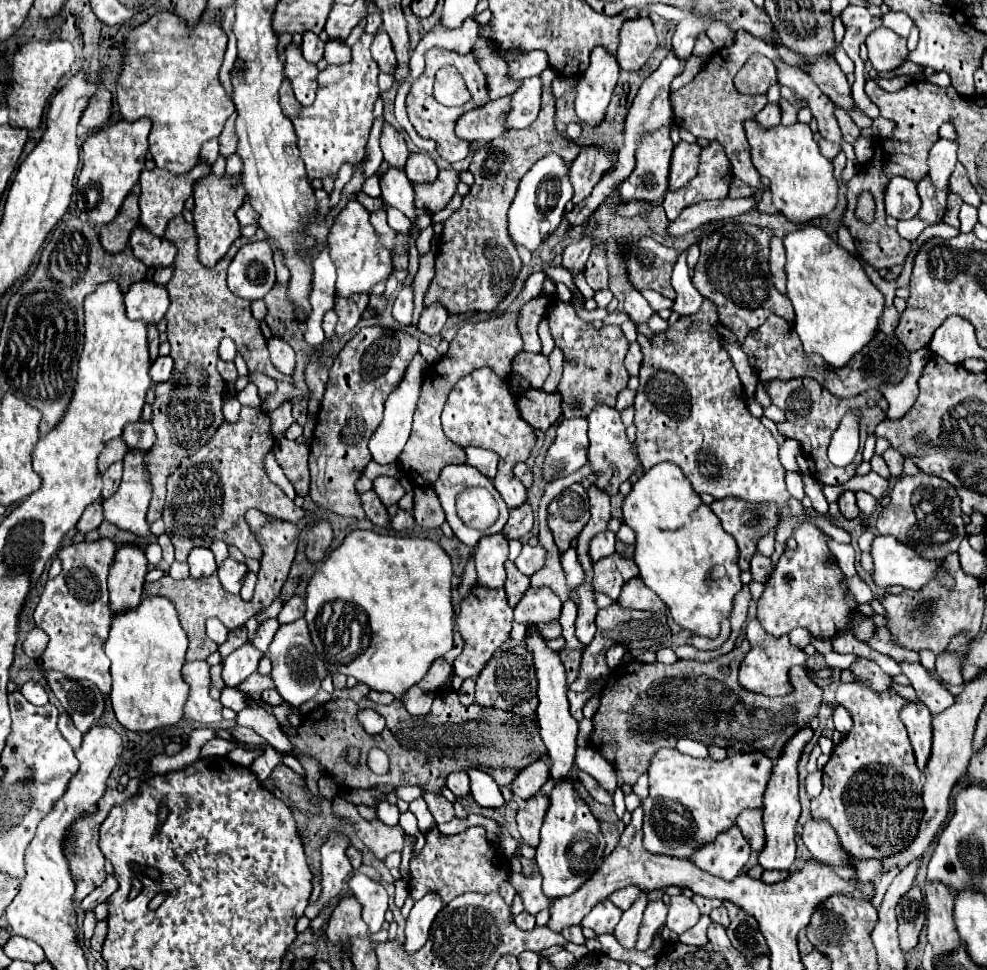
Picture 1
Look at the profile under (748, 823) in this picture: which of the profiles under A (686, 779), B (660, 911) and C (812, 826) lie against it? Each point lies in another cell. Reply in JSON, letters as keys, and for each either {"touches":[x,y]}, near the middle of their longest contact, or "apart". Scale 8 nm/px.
{"A":{"touches":[745,809]},"B":"apart","C":"apart"}

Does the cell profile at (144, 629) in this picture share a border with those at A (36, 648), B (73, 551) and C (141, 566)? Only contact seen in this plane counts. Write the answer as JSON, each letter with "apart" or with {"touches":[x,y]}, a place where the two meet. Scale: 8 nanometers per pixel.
{"A":"apart","B":{"touches":[107,656]},"C":{"touches":[129,608]}}

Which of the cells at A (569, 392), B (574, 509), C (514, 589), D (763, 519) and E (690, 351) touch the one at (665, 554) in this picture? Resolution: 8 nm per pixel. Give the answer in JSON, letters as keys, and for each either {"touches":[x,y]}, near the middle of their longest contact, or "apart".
{"A":"apart","B":"apart","C":"apart","D":{"touches":[729,534]},"E":{"touches":[681,472]}}

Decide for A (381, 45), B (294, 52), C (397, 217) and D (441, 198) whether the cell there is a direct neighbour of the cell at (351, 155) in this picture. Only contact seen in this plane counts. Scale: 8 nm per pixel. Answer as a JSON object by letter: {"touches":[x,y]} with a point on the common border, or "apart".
{"A":{"touches":[372,56]},"B":{"touches":[295,95]},"C":"apart","D":"apart"}

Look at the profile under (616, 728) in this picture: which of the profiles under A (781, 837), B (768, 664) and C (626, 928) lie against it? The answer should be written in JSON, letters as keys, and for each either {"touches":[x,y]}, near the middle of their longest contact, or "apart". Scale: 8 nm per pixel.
{"A":{"touches":[795,734]},"B":{"touches":[740,664]},"C":"apart"}

